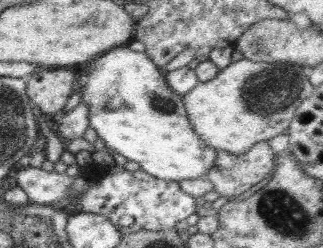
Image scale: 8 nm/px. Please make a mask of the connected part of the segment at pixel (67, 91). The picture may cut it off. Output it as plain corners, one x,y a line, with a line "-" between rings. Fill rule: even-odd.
38,68
26,79
26,93
45,117
62,112
78,87
75,73
63,68

